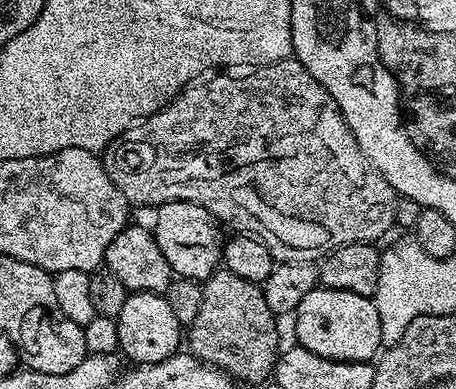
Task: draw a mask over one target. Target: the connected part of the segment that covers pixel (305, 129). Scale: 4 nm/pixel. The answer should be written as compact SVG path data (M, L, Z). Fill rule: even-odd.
M295 57L280 59L269 66L260 66L250 72L240 73L243 74L240 78L229 78L225 75L228 73L225 72L218 74L221 75L213 79L208 86L188 85L186 90L180 91L178 97L171 99L168 106L156 109L155 113L144 117L138 125L132 125L130 130L123 131L123 136L118 139L117 145L110 145L102 151L101 161L104 168L107 169L109 180L113 180L115 187L125 195L132 207L158 208L164 206L166 202L195 202L198 206L204 206L218 220L235 204L235 190L239 190L239 186L255 184L261 190L261 194L265 198L269 198L269 202L273 206L279 208L279 218L281 218L281 210L283 210L287 214L295 214L295 216L301 216L307 220L317 220L317 222L329 226L331 234L335 238L335 247L348 246L354 242L378 243L378 238L387 229L395 226L395 199L397 197L395 189L391 187L389 180L385 180L385 176L381 176L381 172L377 172L377 168L368 160L365 152L361 152L361 148L357 144L349 124L344 120L343 113L337 108L333 96L329 96L329 92L325 92L325 88L316 78L309 76L307 69Z

